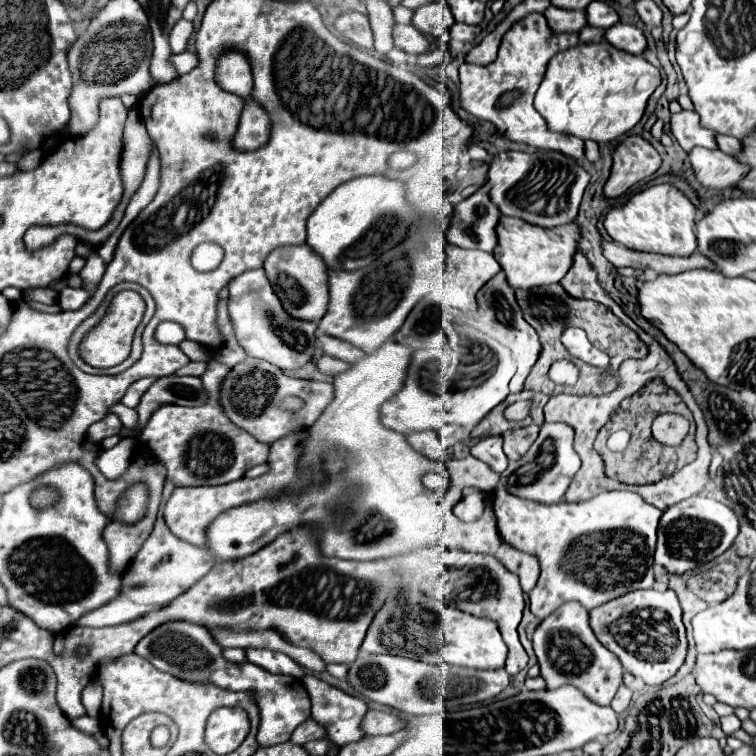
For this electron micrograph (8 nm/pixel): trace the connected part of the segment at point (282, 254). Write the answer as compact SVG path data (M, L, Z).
M308 244L274 248L266 256L264 266L276 296L280 298L284 310L290 316L300 320L314 320L314 322L322 320L324 312L328 310L328 268L320 260L320 256L316 256L312 248L308 248Z

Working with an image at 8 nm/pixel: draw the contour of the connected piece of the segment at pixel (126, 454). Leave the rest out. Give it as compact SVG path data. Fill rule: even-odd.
M122 438L114 448L100 452L96 466L106 478L116 478L116 474L122 474L128 468L132 448L126 450L126 446L136 446L136 442L132 438Z

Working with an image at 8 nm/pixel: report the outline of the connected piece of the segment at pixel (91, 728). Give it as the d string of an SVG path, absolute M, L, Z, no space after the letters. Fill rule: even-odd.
M84 716L84 718L78 718L76 722L72 722L74 728L78 728L80 732L86 732L86 734L94 734L100 730L100 724L96 718L90 718L90 716Z

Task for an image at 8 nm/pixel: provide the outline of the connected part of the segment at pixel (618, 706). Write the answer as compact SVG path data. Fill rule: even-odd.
M624 684L618 688L618 692L616 692L616 696L614 696L614 700L612 700L612 708L620 714L620 712L624 712L626 708L628 708L628 704L630 704L630 698L632 698L632 690L630 688L626 688Z

